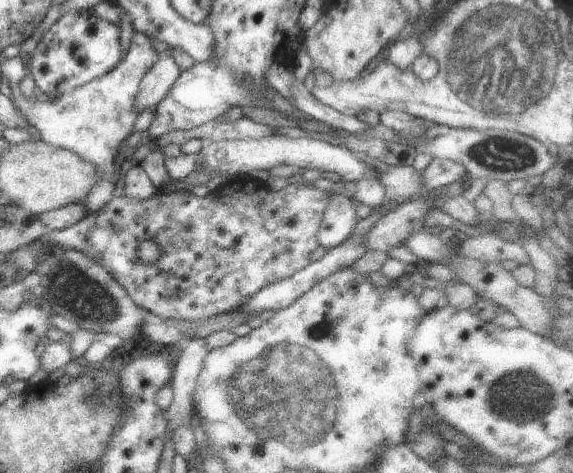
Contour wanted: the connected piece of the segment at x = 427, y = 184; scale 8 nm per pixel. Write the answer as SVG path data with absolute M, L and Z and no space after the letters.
M435 157L420 174L422 189L426 191L435 191L459 180L468 181L466 168L454 160L439 157Z

